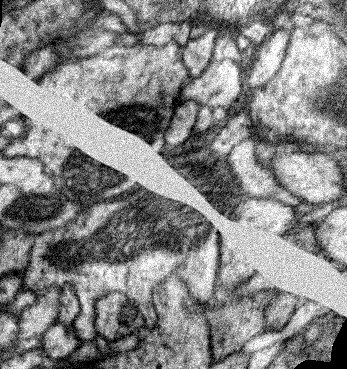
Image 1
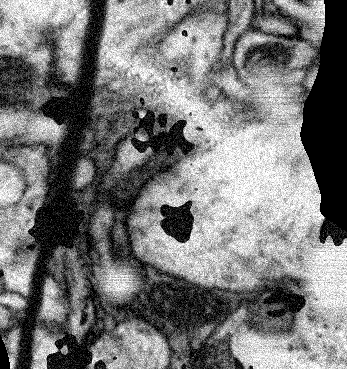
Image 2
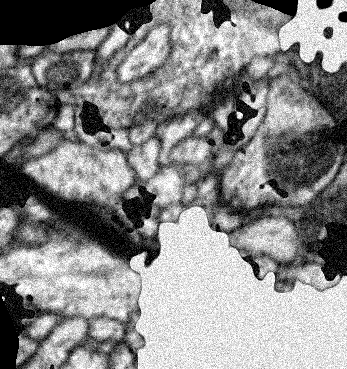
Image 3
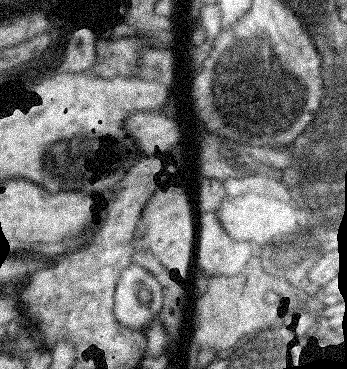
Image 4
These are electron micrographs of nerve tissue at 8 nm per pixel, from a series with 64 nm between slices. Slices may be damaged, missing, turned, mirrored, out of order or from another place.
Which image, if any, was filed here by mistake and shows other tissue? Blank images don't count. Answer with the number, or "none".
2

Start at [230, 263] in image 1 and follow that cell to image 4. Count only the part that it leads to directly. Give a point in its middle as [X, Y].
[217, 249]

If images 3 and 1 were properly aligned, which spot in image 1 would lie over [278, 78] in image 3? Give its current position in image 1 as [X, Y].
[313, 12]

